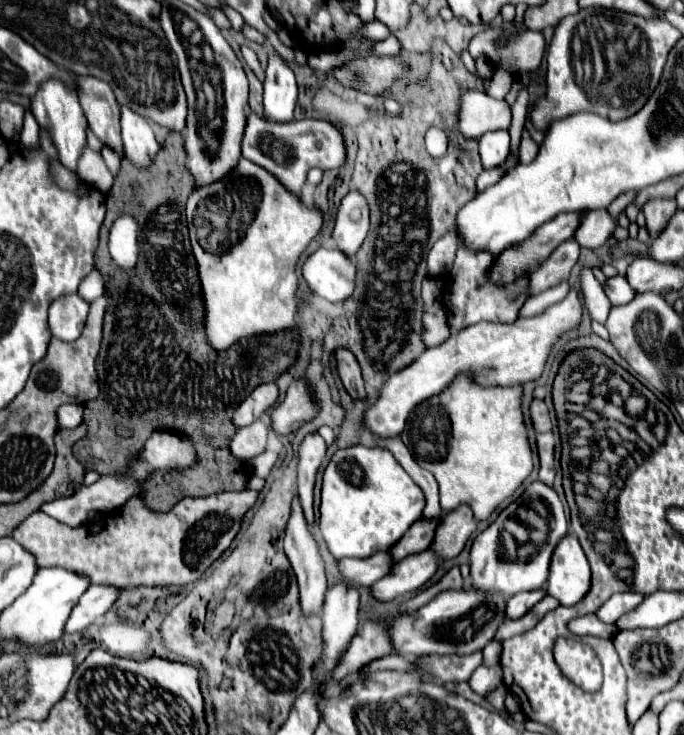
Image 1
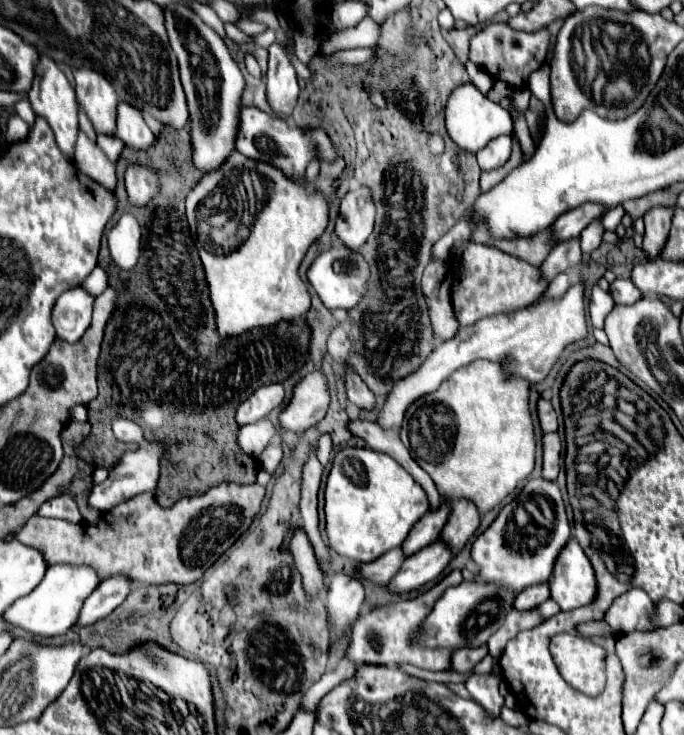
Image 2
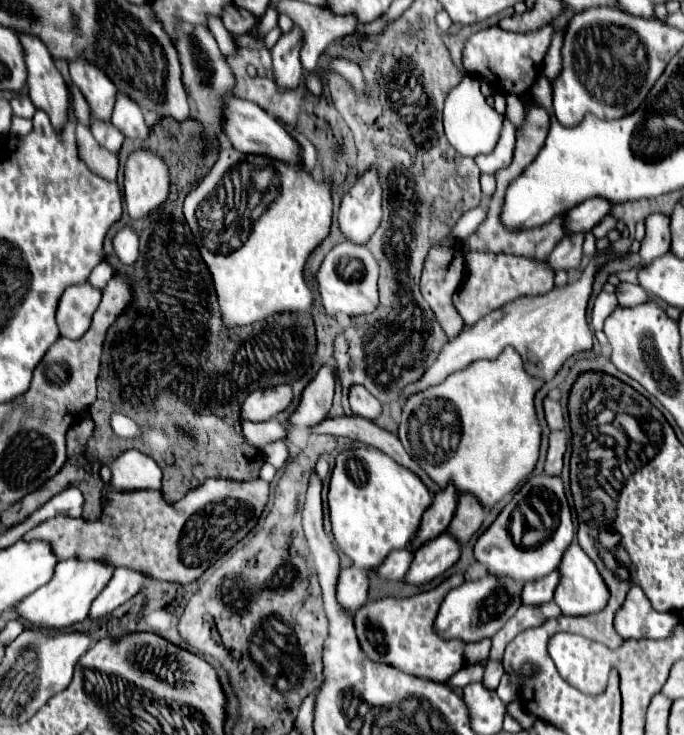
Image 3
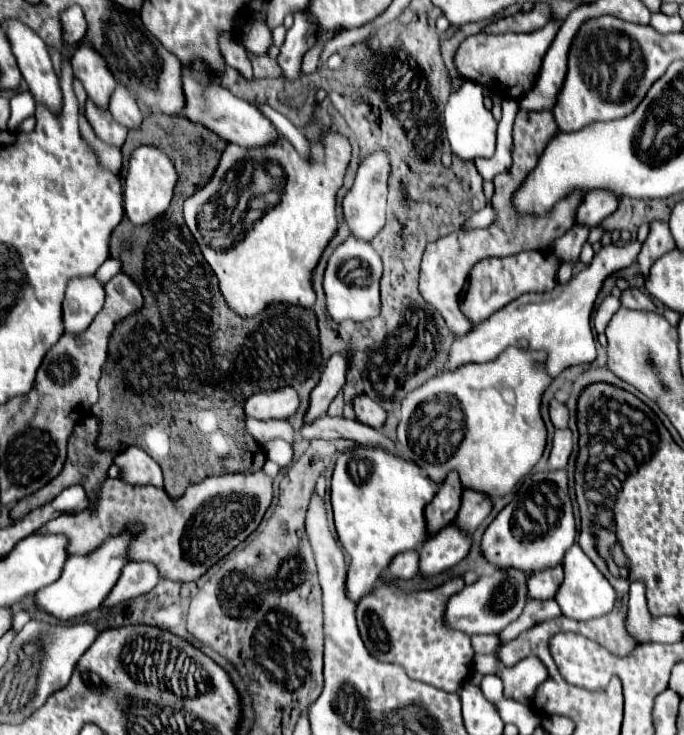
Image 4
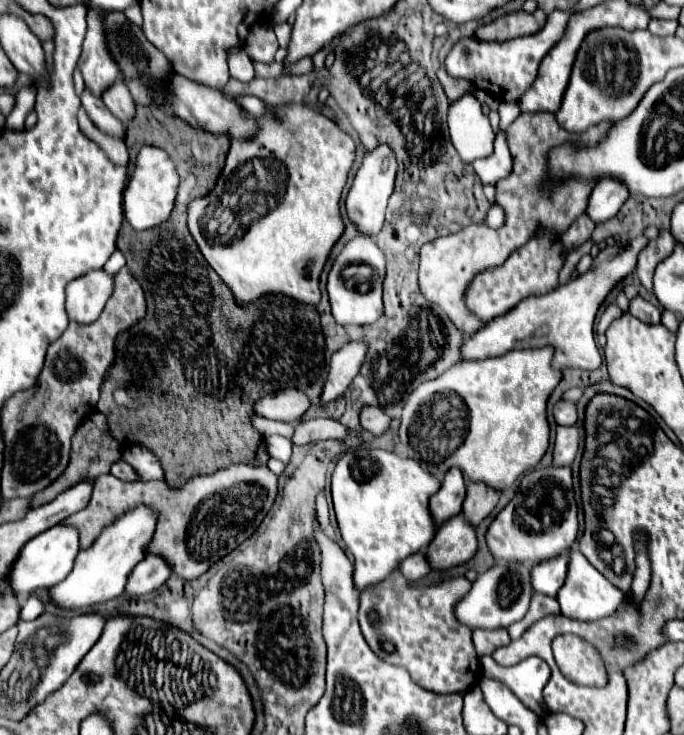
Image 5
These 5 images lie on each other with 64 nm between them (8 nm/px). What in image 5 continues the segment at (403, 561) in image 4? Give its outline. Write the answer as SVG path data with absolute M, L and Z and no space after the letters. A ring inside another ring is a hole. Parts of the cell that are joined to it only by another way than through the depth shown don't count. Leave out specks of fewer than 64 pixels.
M416 552L412 556L408 556L402 564L400 564L400 572L408 578L408 580L420 580L426 574L432 572L432 566L428 566L428 560L424 562L424 552Z

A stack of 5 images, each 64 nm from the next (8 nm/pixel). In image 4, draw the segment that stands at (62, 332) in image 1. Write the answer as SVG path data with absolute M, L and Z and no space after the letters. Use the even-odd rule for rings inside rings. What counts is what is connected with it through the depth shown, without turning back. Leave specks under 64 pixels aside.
M96 276L74 278L68 282L64 298L64 328L66 332L84 332L94 316L104 306L104 284Z

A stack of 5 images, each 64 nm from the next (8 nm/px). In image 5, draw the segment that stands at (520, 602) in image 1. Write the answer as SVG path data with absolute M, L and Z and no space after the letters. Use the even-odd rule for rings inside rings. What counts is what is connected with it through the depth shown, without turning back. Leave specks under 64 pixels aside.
M560 554L554 556L552 560L546 560L544 564L536 564L532 568L534 592L556 596L556 592L564 584L566 570L568 570L568 554Z

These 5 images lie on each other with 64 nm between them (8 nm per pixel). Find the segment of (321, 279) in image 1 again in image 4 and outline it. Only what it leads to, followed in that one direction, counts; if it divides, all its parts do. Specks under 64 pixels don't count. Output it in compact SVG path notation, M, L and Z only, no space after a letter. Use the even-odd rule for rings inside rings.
M350 236L344 244L340 244L334 250L324 272L324 292L326 292L326 306L330 316L336 322L342 320L364 322L376 318L380 314L380 290L378 290L380 276L382 276L380 254L372 248L370 242L356 240L354 236Z

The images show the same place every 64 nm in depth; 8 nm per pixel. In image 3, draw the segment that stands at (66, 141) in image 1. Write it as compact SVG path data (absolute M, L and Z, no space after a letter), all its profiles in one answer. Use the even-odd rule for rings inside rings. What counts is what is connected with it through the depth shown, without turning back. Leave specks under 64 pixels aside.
M26 32L18 34L20 44L24 48L24 62L28 70L28 88L30 100L36 108L44 110L56 128L62 128L68 120L68 96L70 90L56 70L52 56L36 36L28 36Z

